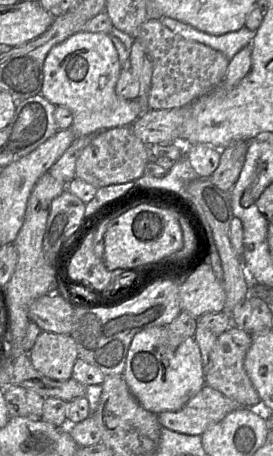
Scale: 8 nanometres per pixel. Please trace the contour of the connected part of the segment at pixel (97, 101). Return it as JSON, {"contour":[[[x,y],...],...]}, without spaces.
{"contour":[[[78,32],[53,47],[44,62],[43,84],[40,94],[55,106],[63,106],[71,111],[73,123],[70,129],[76,139],[114,127],[131,126],[143,113],[143,106],[137,100],[123,99],[115,92],[122,68],[110,35]]]}

